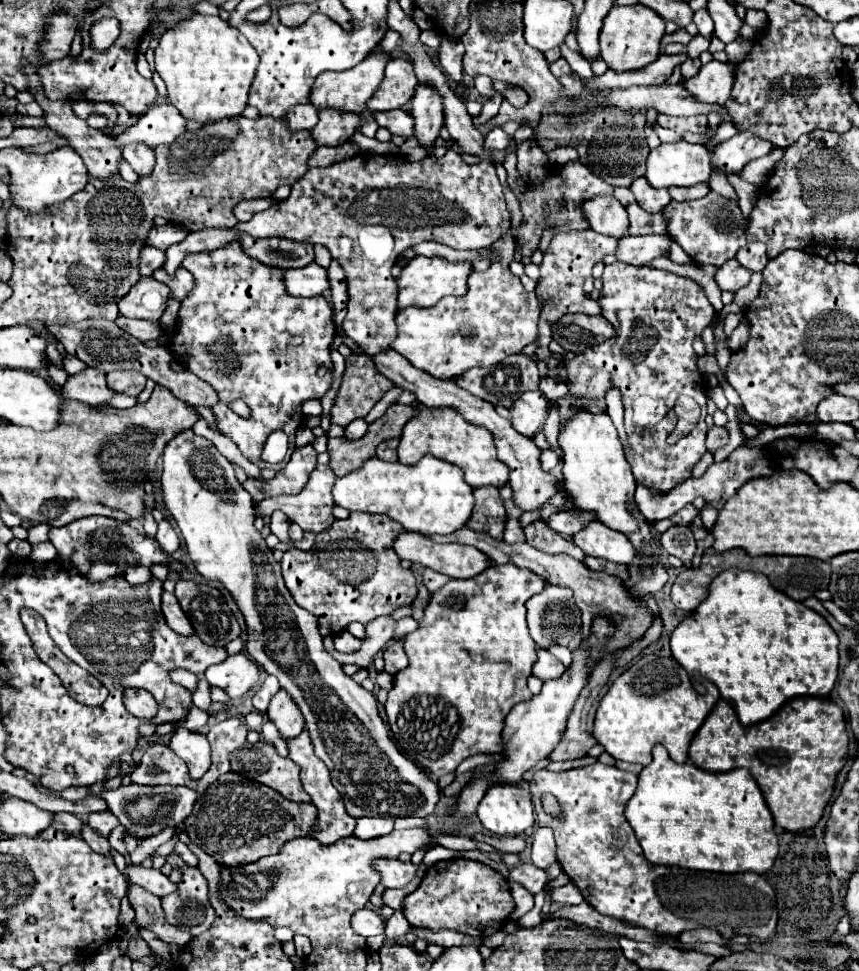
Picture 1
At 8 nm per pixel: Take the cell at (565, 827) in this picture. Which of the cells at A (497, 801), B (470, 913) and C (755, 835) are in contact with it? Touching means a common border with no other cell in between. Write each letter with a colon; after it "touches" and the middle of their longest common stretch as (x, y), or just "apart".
A: touches (532, 803)
B: apart
C: touches (672, 865)

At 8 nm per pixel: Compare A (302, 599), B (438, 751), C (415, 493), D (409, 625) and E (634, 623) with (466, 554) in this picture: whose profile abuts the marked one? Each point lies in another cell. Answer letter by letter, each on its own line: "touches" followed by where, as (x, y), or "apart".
A: touches (394, 548)
B: touches (471, 577)
C: touches (416, 532)
D: apart
E: touches (463, 544)

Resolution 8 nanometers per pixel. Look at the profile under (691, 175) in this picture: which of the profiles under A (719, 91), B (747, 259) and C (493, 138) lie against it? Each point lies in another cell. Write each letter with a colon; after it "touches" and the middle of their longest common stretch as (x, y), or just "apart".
A: apart
B: apart
C: apart

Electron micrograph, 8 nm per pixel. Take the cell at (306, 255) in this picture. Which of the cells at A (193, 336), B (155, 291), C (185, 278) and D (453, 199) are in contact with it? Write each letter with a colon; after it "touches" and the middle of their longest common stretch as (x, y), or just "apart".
A: touches (257, 259)
B: apart
C: apart
D: touches (275, 236)

